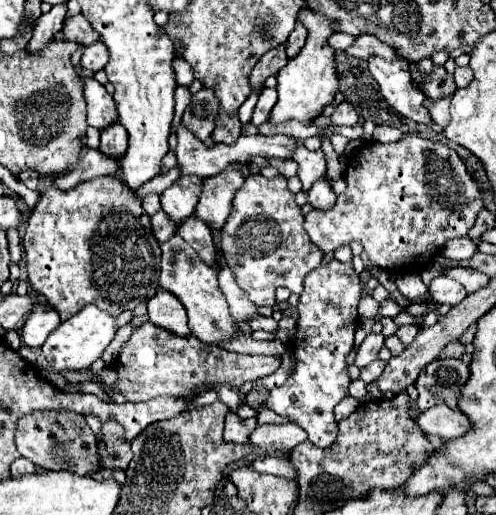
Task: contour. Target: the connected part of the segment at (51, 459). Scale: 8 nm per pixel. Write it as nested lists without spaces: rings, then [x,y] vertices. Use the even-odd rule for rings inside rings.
[[[32,411],[18,421],[16,447],[20,455],[34,461],[38,469],[44,471],[72,471],[78,475],[88,475],[98,469],[96,435],[86,425],[86,419],[74,411]]]

